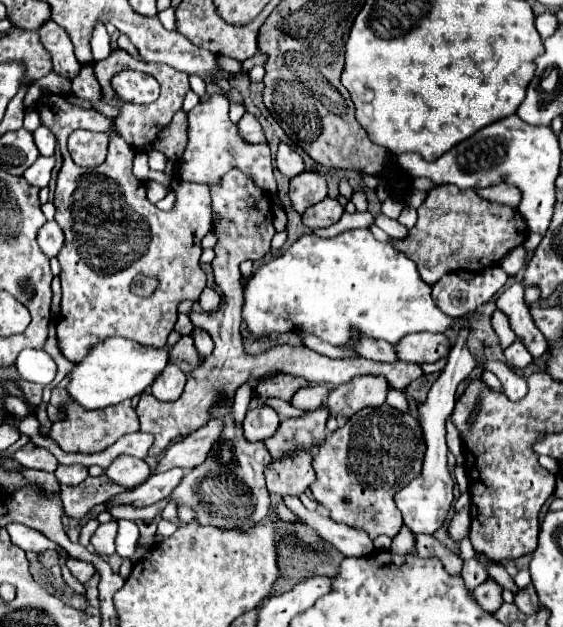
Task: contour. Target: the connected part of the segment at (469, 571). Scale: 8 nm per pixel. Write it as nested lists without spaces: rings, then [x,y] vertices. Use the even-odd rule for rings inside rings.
[[[469,559],[463,563],[463,571],[461,571],[461,577],[465,583],[469,583],[469,589],[475,589],[477,585],[481,585],[485,579],[489,579],[489,575],[485,573],[483,567],[477,565],[475,559]]]

